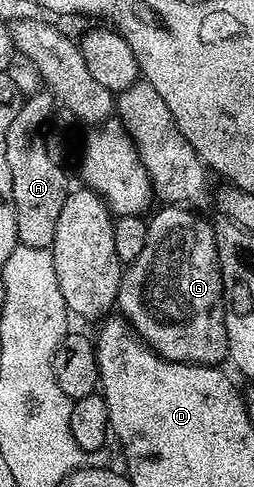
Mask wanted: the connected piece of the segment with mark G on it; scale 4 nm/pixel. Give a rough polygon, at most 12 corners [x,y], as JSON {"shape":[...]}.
{"shape":[[150,215],[118,313],[162,358],[219,366],[214,225]]}

